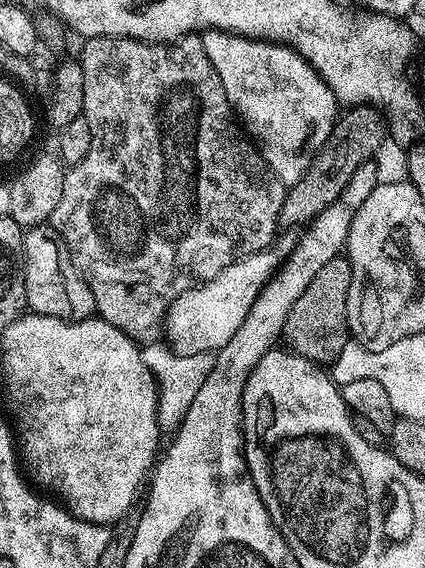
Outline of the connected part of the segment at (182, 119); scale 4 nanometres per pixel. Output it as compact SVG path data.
M187 34L185 38L171 44L136 42L133 38L90 38L83 45L78 63L84 77L82 116L86 124L90 124L90 152L86 152L81 162L65 169L62 196L50 219L50 225L56 229L58 236L62 236L71 260L76 260L76 269L81 271L86 268L90 272L100 270L100 274L106 274L108 254L138 254L142 250L146 254L152 254L150 264L156 264L158 260L158 279L166 280L166 284L172 288L184 289L184 286L187 286L190 289L216 278L218 272L222 272L240 258L269 249L273 245L272 237L275 236L276 230L278 231L286 187L264 163L264 157L260 155L256 143L242 129L232 105L228 102L226 88L222 88L222 80L218 80L218 72L214 72L210 56L206 56L203 37L200 34Z

